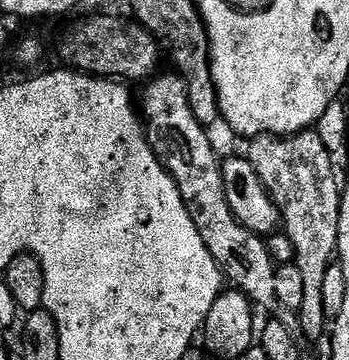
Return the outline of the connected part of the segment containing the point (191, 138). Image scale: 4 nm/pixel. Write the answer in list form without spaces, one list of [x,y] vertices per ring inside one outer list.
[[[159,72],[142,87],[141,117],[143,128],[147,131],[147,139],[161,164],[171,173],[177,188],[181,192],[181,200],[185,200],[185,208],[189,208],[189,216],[193,216],[193,224],[197,224],[197,232],[201,232],[201,240],[205,240],[205,248],[217,260],[223,270],[223,277],[234,289],[239,290],[260,311],[280,309],[277,292],[273,289],[275,262],[272,261],[267,243],[260,235],[249,232],[233,216],[229,208],[229,200],[225,200],[223,187],[223,168],[220,155],[215,155],[215,146],[211,143],[208,127],[203,126],[197,116],[193,116],[193,108],[189,108],[189,92],[185,88],[185,80],[174,72]]]

